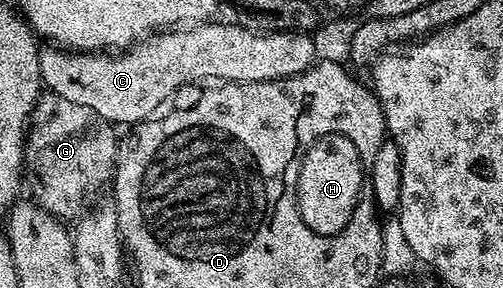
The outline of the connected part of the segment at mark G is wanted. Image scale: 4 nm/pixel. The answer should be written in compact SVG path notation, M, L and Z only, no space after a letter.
M50 90L44 91L31 111L23 142L23 166L29 180L31 176L34 202L58 218L74 217L94 192L112 183L121 143L115 132L116 125L101 118L97 110L69 102Z

